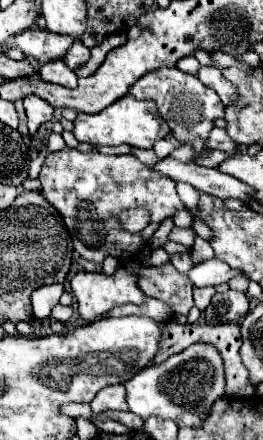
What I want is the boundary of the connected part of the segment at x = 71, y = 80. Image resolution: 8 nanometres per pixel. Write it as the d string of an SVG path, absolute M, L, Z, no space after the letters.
M56 61L56 63L44 63L44 65L40 67L40 79L46 81L46 83L56 83L56 85L74 89L78 77L76 77L76 73L74 73L72 69L68 69L62 61Z

